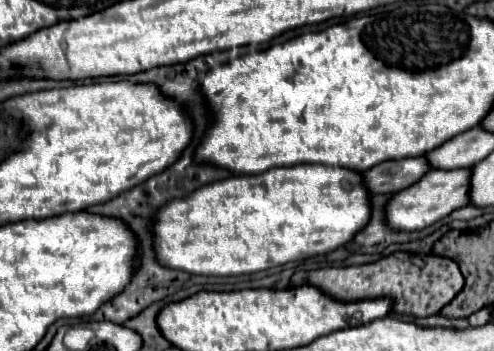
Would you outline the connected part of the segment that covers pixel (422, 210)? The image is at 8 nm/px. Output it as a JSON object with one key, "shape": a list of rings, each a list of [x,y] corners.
{"shape":[[[456,168],[456,170],[434,170],[422,176],[418,184],[396,192],[394,198],[386,206],[386,220],[390,228],[396,230],[422,230],[452,214],[454,210],[470,204],[470,174],[472,168]]]}

